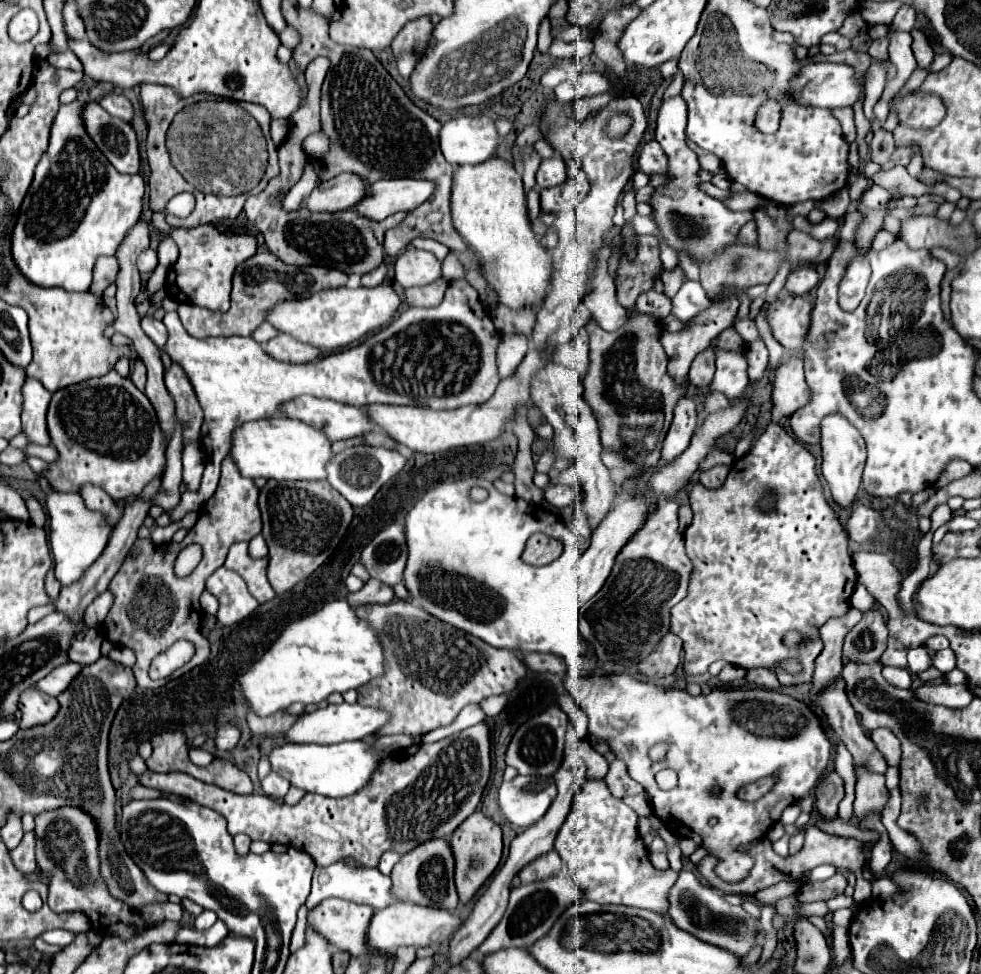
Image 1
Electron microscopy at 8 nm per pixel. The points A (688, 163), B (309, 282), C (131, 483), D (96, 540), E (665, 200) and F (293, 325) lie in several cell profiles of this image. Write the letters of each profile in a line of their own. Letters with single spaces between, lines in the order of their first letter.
A E
B
C
D
F

